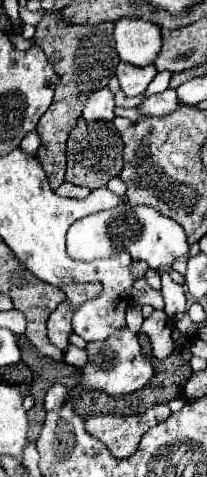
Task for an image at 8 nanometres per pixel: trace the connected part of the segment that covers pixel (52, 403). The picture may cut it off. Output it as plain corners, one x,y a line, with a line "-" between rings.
56,384
52,386
48,392
46,392
46,398
44,398
44,408
46,410
58,410
64,406
64,402
68,400
68,386
62,386
62,384

